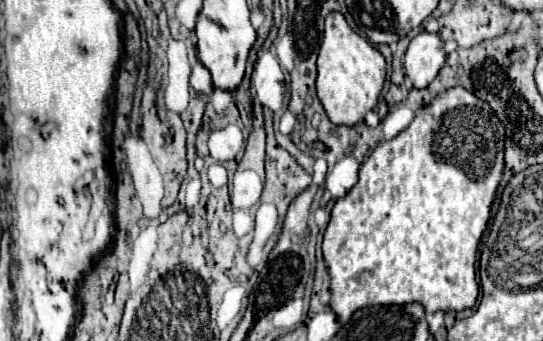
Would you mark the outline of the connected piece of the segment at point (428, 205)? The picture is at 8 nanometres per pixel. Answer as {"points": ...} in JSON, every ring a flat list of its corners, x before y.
{"points":[[462,86,448,88,446,92,436,96,428,108,424,108,422,112,418,112,414,116,414,120,410,122,410,126,404,132,400,132,392,140,380,142,370,152,370,156,362,162,360,172,358,172,358,182,354,184,354,188,344,198,336,200,332,212,330,212,328,228,324,232,322,254,328,264,328,274,330,274,330,308,336,314,338,322,346,324,358,308,366,308,366,306,392,306,392,304,404,306,410,302,418,302,424,306,426,314,432,314,438,310,460,312,460,310,472,308,478,300,478,282,476,282,476,270,474,270,476,250,478,250,480,238,482,238,482,234,488,226,488,220,490,220,490,206,496,196,496,188,498,188,498,182,502,176,502,166,504,166,502,122,498,120,498,116,490,110,490,106,486,102,482,102,480,98,476,98,476,94,464,90]]}

